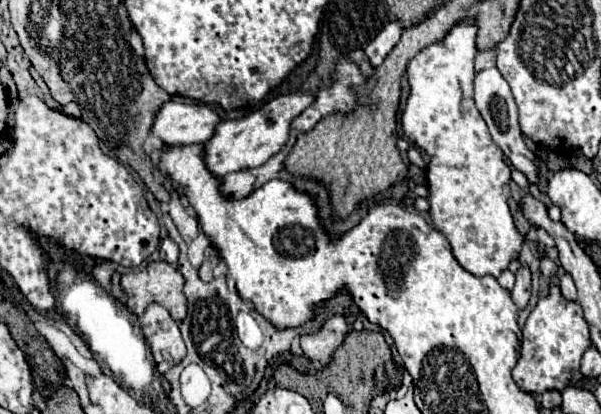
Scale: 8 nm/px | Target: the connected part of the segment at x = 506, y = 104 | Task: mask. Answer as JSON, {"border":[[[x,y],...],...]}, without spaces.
{"border":[[[497,67],[491,69],[483,69],[475,75],[475,103],[477,109],[481,113],[481,117],[485,119],[491,137],[495,141],[495,145],[505,153],[505,157],[509,157],[509,161],[513,163],[515,169],[523,171],[529,179],[529,183],[537,183],[537,165],[535,165],[535,155],[525,147],[519,123],[517,123],[517,105],[515,99],[511,95],[511,89],[507,85],[507,81],[501,77],[501,73],[497,71]]]}

